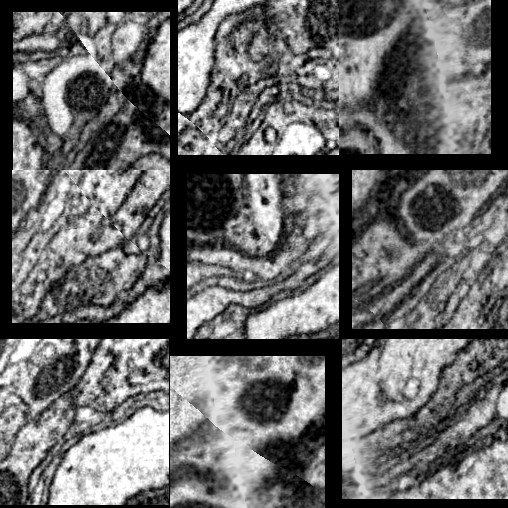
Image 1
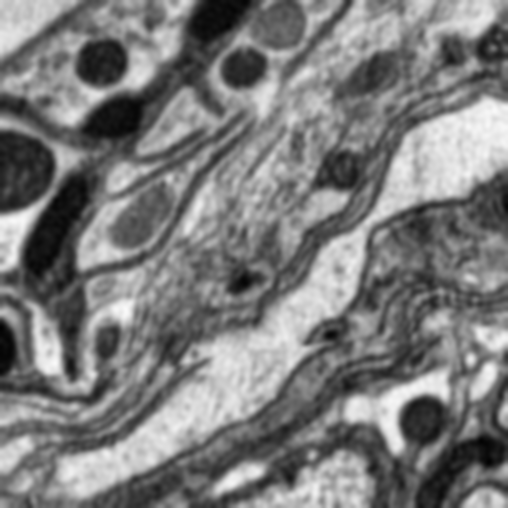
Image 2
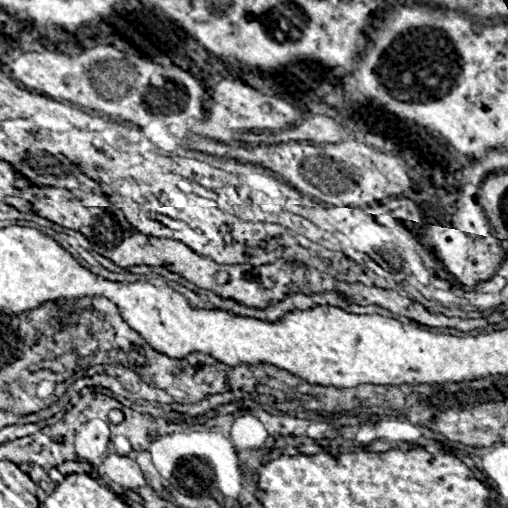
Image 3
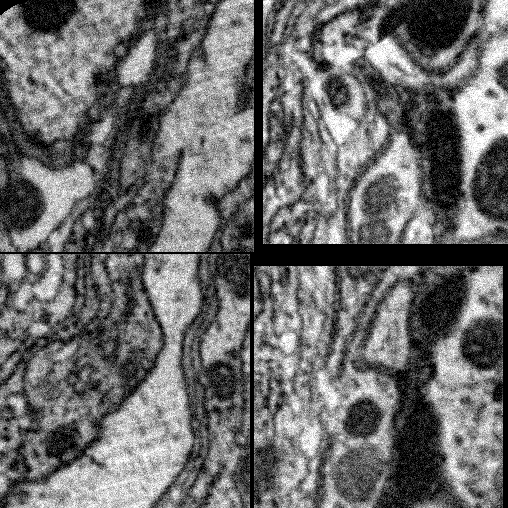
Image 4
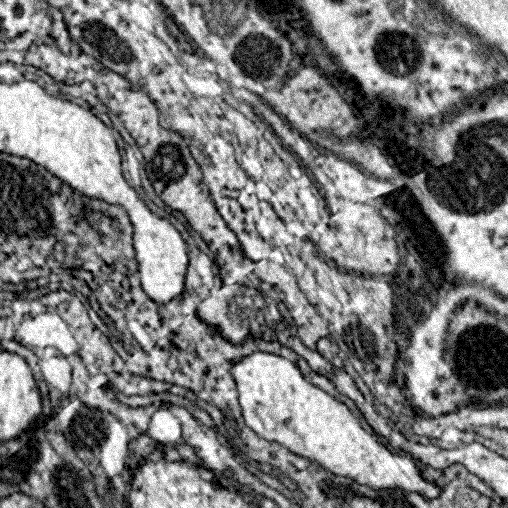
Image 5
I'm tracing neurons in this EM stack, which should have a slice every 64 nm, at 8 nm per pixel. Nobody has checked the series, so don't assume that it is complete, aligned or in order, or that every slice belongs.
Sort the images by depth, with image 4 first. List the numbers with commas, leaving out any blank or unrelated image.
4, 2, 3, 1, 5

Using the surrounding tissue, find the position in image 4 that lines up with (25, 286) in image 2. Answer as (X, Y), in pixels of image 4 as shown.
(436, 93)

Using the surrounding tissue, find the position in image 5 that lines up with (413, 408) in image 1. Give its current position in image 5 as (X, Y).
(258, 430)

